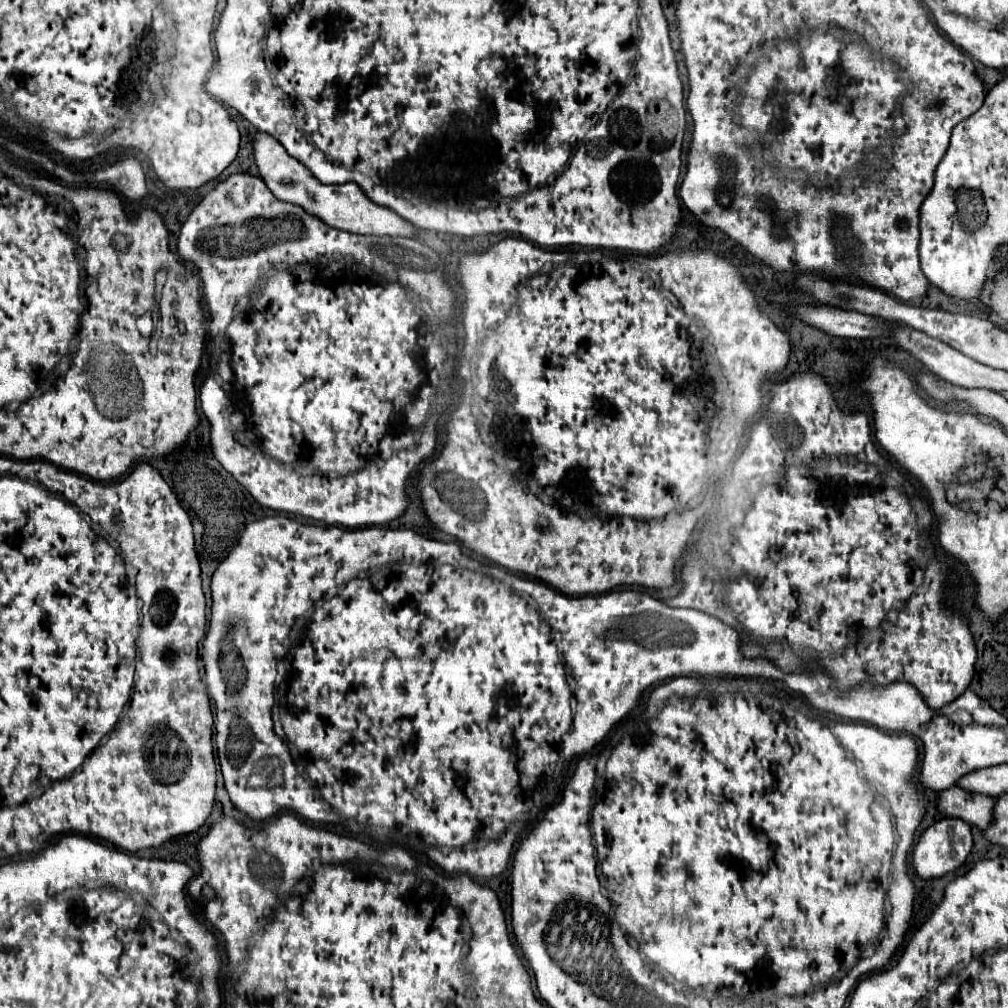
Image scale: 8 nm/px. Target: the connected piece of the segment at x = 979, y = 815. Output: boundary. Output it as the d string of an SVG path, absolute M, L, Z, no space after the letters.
M953 787L939 793L937 811L941 817L957 817L969 825L985 829L993 817L993 797Z

